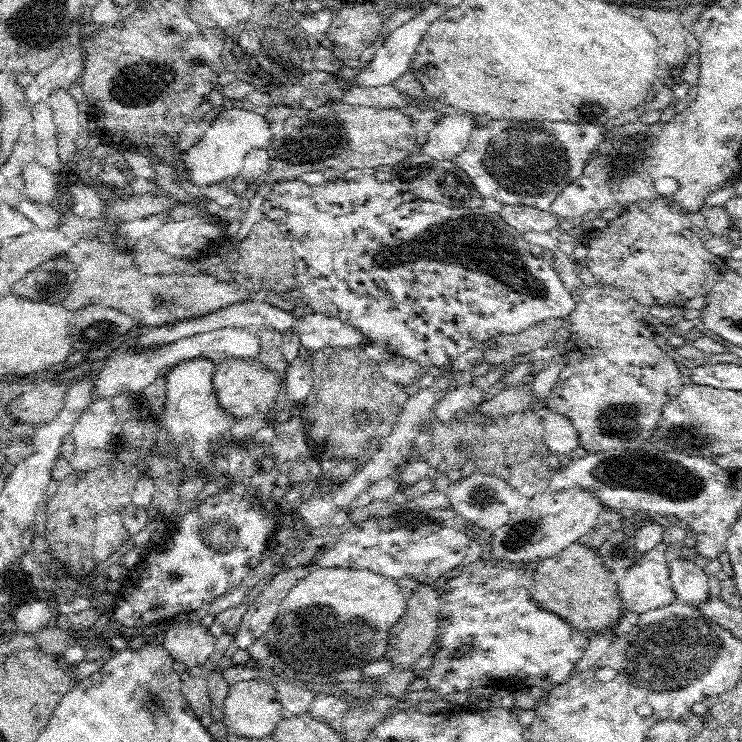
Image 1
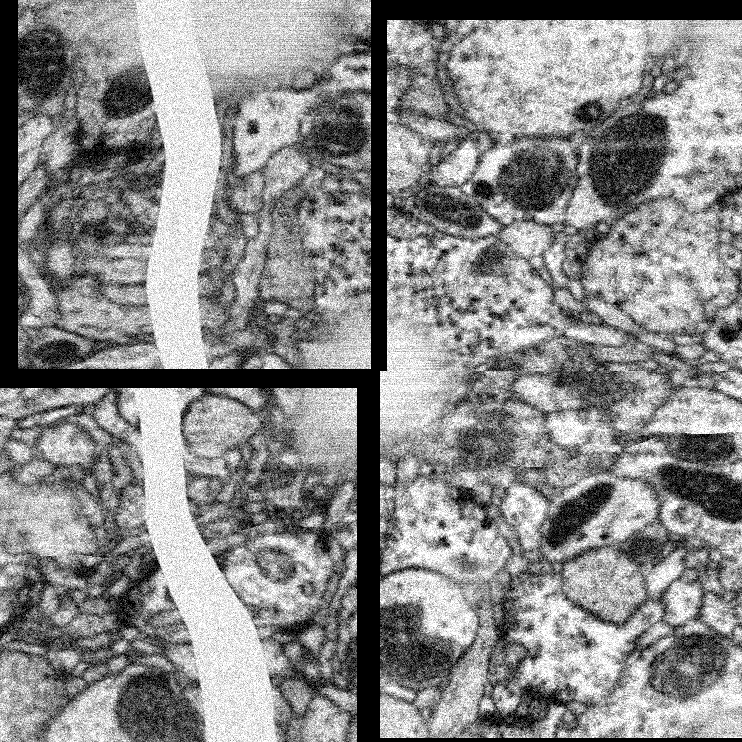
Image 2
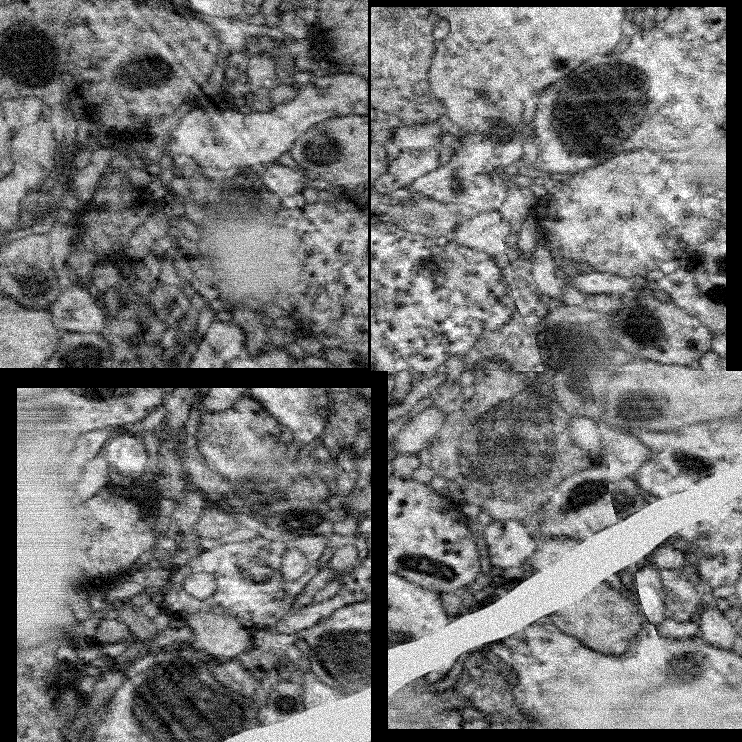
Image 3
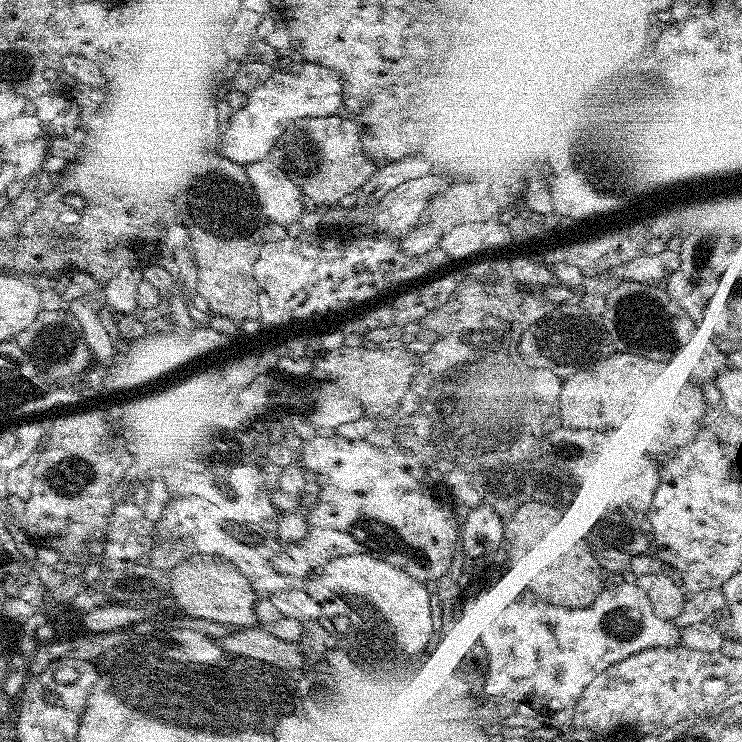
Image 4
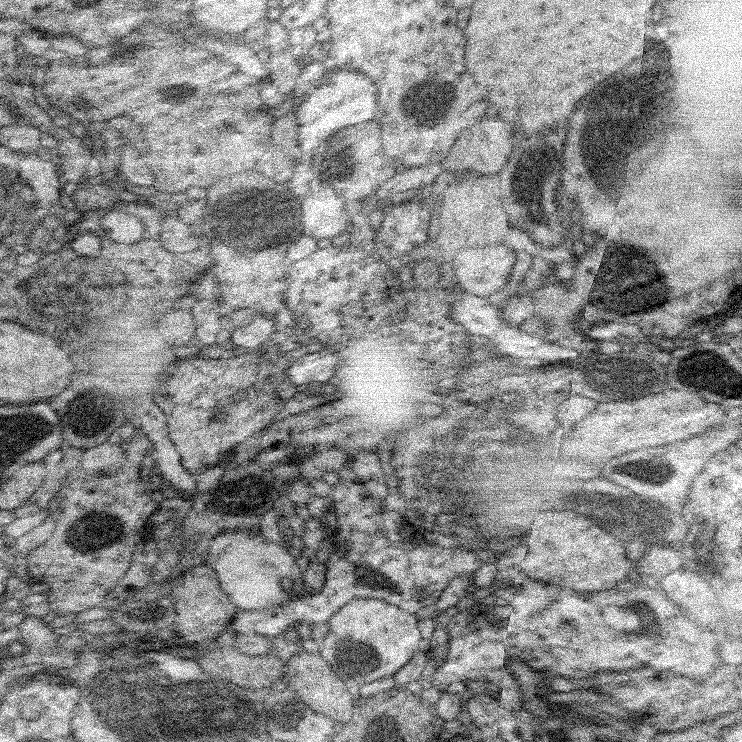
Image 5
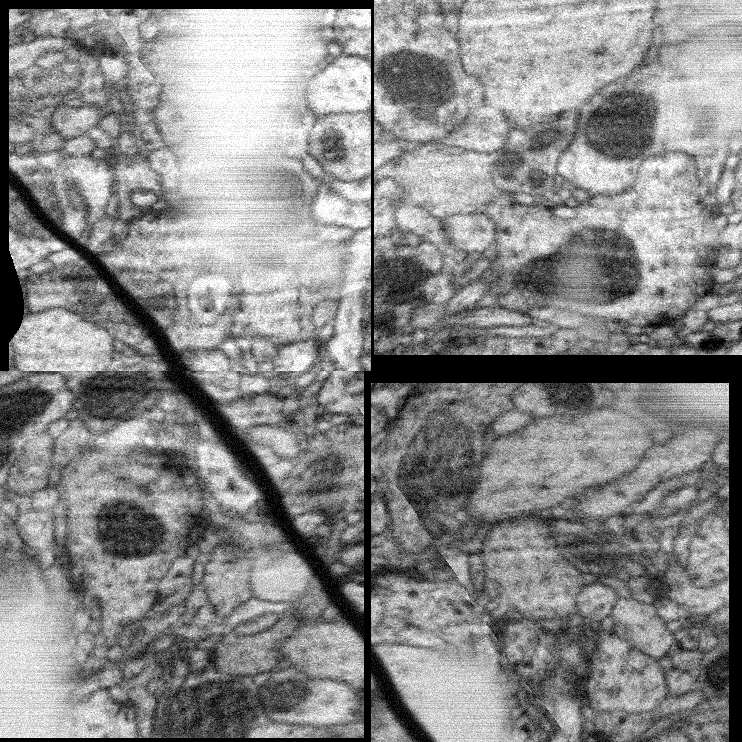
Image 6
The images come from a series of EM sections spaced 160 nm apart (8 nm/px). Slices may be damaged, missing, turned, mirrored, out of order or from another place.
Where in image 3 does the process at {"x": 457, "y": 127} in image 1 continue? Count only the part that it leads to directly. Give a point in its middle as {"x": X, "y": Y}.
{"x": 413, "y": 163}

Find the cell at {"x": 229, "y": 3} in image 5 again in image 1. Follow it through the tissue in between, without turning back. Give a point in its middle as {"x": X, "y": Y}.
{"x": 213, "y": 5}

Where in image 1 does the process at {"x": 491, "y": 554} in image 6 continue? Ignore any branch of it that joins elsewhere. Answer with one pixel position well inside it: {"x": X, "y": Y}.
{"x": 572, "y": 584}

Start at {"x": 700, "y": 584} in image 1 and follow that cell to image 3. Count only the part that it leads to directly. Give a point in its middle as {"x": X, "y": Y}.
{"x": 713, "y": 626}

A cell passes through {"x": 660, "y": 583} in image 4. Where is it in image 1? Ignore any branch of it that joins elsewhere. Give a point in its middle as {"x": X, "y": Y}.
{"x": 646, "y": 586}

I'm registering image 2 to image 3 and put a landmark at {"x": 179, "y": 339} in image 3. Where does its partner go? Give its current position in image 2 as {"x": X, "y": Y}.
{"x": 217, "y": 340}

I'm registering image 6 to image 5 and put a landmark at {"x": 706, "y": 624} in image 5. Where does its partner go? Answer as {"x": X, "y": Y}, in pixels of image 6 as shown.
{"x": 644, "y": 645}

